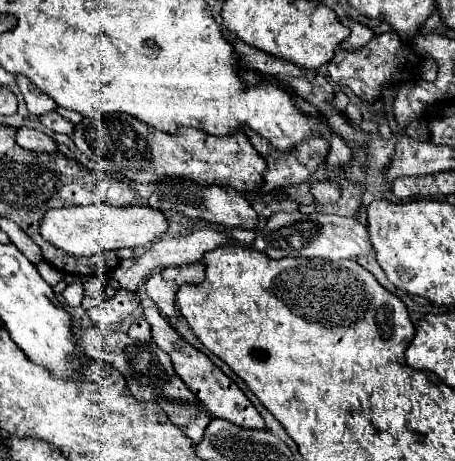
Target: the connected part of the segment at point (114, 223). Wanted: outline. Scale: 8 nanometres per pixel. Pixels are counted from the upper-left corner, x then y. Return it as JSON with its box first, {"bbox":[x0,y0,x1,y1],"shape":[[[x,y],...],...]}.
{"bbox":[40,204,168,258],"shape":[[[110,204],[54,208],[44,214],[40,224],[40,234],[44,240],[48,240],[52,246],[76,258],[96,256],[106,250],[138,248],[144,244],[152,244],[158,242],[166,230],[168,230],[168,220],[160,210],[154,210],[150,206],[114,208]]]}

